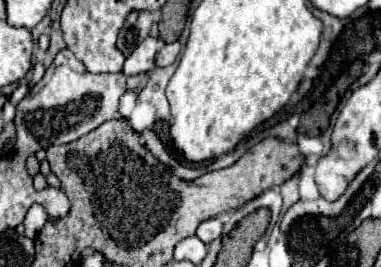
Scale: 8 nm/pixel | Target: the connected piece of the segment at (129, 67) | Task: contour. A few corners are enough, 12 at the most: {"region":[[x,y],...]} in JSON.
{"region":[[147,37],[125,59],[123,73],[139,75],[155,67],[159,41]]}

